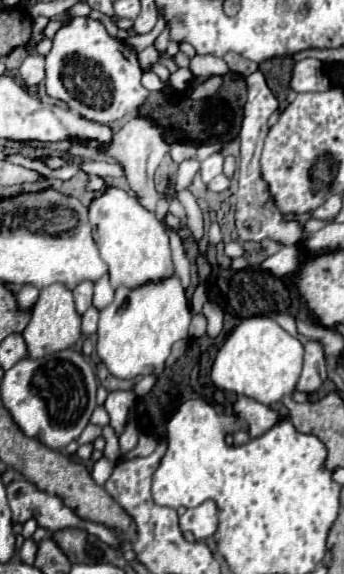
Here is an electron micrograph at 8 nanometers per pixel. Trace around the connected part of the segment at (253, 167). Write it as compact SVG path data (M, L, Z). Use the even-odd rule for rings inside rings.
M260 71L252 73L246 77L248 83L248 101L244 105L244 121L242 121L242 129L240 129L240 187L238 187L238 201L236 201L236 231L238 237L242 241L256 241L260 243L262 239L274 239L280 241L284 245L294 245L298 241L298 237L302 235L302 225L296 219L284 219L280 213L276 213L276 205L270 203L270 197L264 189L264 181L260 181L260 153L262 153L262 145L268 133L268 117L278 109L278 101L272 95L272 91L268 89L264 75Z

